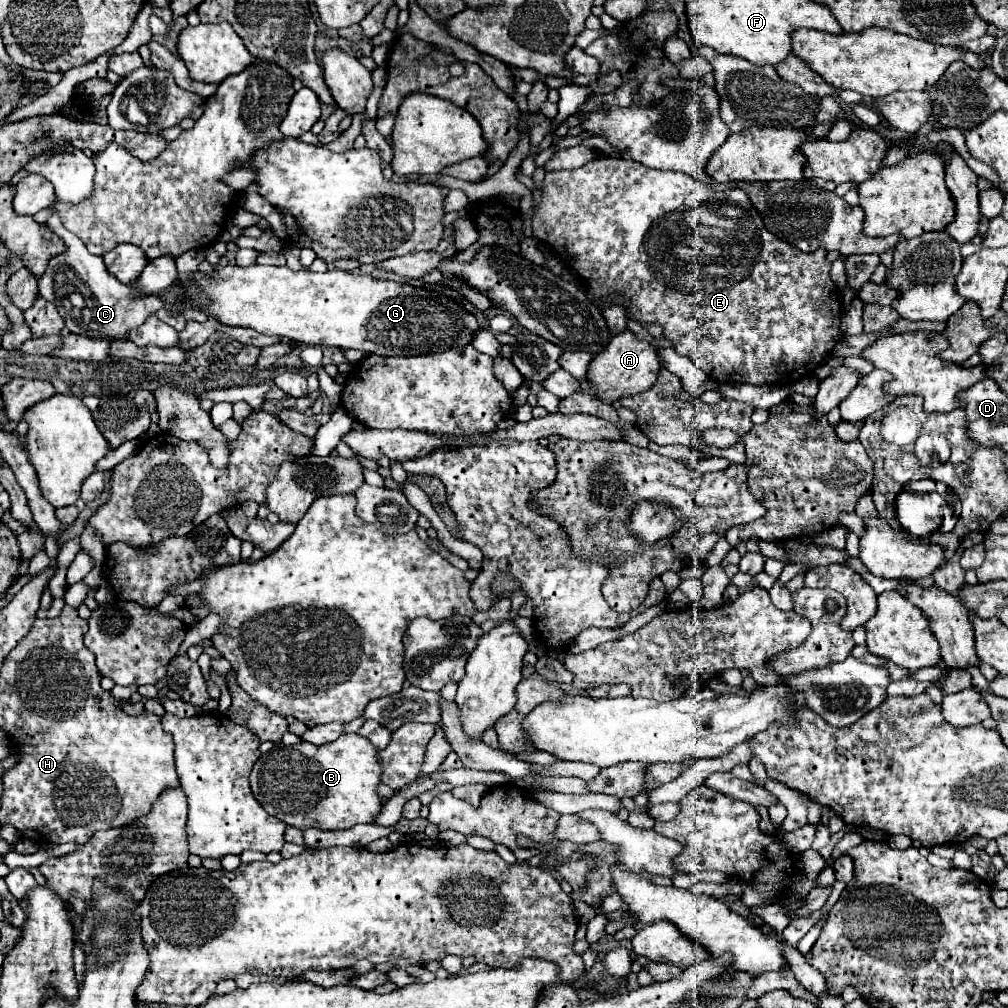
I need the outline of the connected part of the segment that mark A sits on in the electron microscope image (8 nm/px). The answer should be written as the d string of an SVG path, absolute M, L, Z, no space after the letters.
M625 330L613 336L611 342L605 346L605 350L601 350L601 354L593 356L589 364L587 382L595 390L595 398L603 400L605 404L613 404L615 400L621 400L625 396L633 396L633 394L649 390L653 382L657 380L659 368L661 366L659 366L657 350L645 340L637 340L633 332Z

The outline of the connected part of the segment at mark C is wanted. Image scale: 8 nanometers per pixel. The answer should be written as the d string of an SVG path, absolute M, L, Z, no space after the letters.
M55 210L47 226L63 238L67 250L51 258L47 272L39 278L39 294L59 308L59 314L73 334L107 342L129 340L129 330L133 330L133 326L141 326L149 314L155 314L163 306L157 296L137 298L137 294L133 294L133 288L117 282L117 278L107 272L103 258L93 256L75 234L65 230Z

